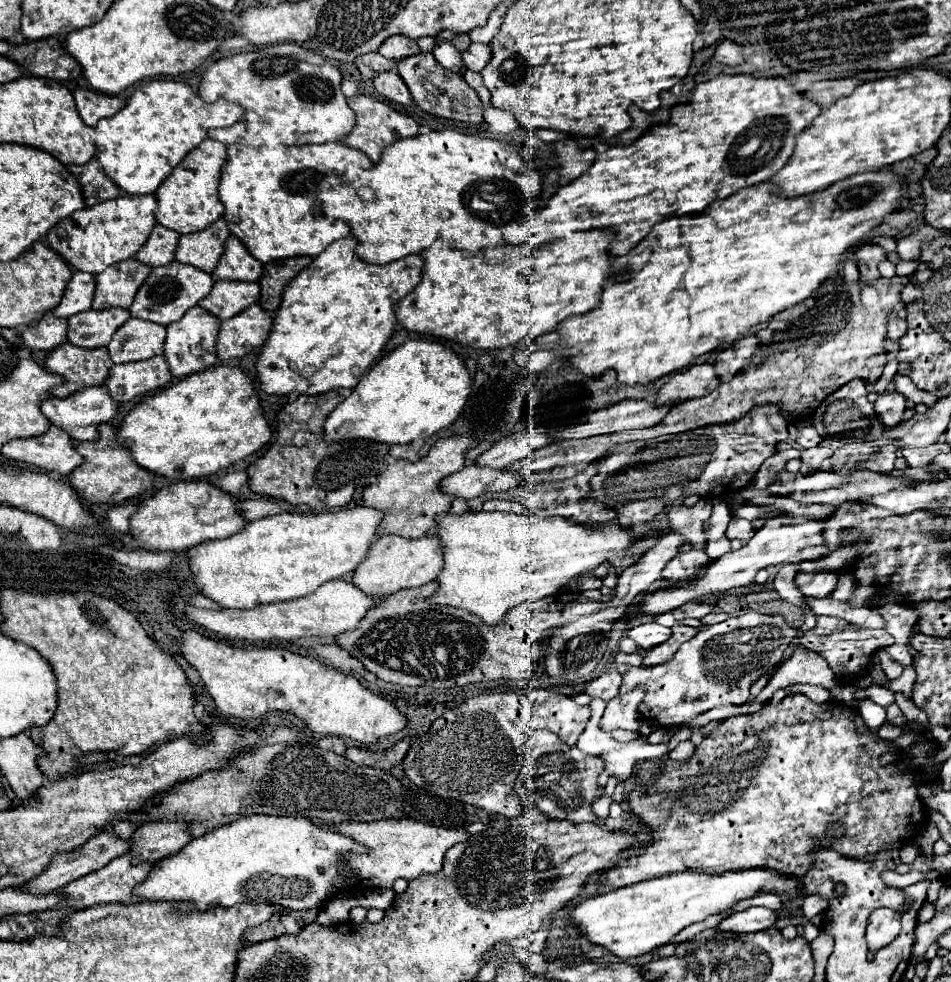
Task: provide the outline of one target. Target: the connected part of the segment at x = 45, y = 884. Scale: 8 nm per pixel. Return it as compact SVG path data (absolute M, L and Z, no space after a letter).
M111 831L97 833L85 845L81 845L81 849L77 847L77 849L73 849L73 853L57 853L57 857L53 857L53 861L49 863L49 867L39 877L33 877L33 879L29 879L29 883L23 883L23 887L29 893L51 893L51 891L57 891L63 885L67 885L67 883L71 883L71 881L75 881L75 879L91 873L91 871L101 869L103 865L107 865L117 855L125 855L127 849L129 849L129 841L119 839Z

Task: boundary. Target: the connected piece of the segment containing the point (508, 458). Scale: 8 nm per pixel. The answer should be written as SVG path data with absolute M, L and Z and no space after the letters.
M519 431L493 443L485 453L477 457L475 465L489 469L505 469L513 461L525 459L531 451L541 449L545 445L547 445L547 435L535 431Z

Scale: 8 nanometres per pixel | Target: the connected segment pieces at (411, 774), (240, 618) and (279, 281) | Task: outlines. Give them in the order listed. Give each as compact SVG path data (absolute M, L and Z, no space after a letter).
M551 690L551 693L547 693L551 695L547 701L553 701L553 709L547 705L547 713L545 703L511 691L477 695L467 699L457 709L443 713L425 735L411 743L409 755L403 759L407 777L417 787L433 791L439 797L471 803L505 817L519 817L523 807L513 793L513 781L523 765L519 747L527 740L527 729L539 729L547 725L547 729L557 733L565 743L575 745L591 717L589 707L579 707L571 697Z
M333 579L325 585L319 585L313 593L307 597L297 597L289 601L277 601L253 609L197 609L197 607L185 607L185 615L191 617L197 625L205 627L207 631L213 631L217 635L229 637L229 639L245 639L245 641L269 641L269 639L281 639L291 641L299 637L335 637L337 633L345 633L349 629L357 629L361 617L377 605L379 599L369 597L361 593L355 585L343 579Z
M291 257L291 259L267 263L263 267L263 275L259 279L259 287L261 287L259 305L267 313L273 313L281 303L281 293L283 293L285 285L309 263L311 263L311 257Z

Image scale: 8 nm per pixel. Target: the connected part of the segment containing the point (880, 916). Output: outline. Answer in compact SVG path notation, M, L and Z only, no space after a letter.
M875 909L869 917L867 925L867 943L869 943L869 955L873 955L879 947L887 945L897 937L897 925L899 925L899 913L891 909Z

